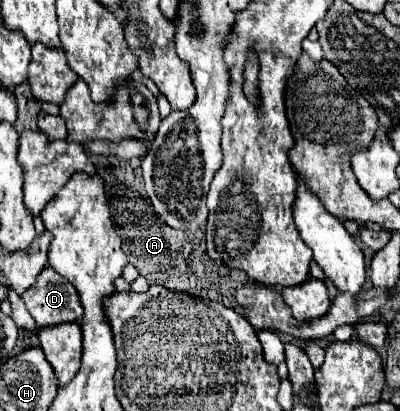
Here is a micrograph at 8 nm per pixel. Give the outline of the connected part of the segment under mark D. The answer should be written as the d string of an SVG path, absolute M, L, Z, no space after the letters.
M47 266L37 284L25 292L23 302L37 320L37 326L55 326L59 322L77 322L77 290Z

